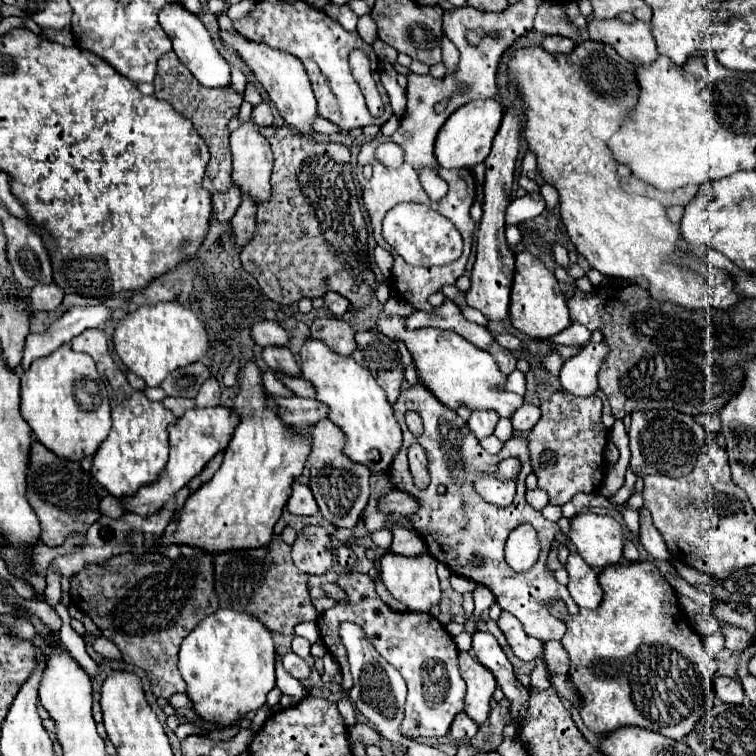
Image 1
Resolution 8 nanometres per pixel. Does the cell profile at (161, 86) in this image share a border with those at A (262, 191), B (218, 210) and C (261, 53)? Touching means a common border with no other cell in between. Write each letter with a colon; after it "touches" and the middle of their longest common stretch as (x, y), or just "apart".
A: touches (231, 159)
B: touches (222, 192)
C: apart

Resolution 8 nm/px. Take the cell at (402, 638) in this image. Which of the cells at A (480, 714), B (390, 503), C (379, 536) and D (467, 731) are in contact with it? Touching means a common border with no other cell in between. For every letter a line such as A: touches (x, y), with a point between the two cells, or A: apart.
A: touches (463, 681)
B: apart
C: apart
D: touches (453, 720)

